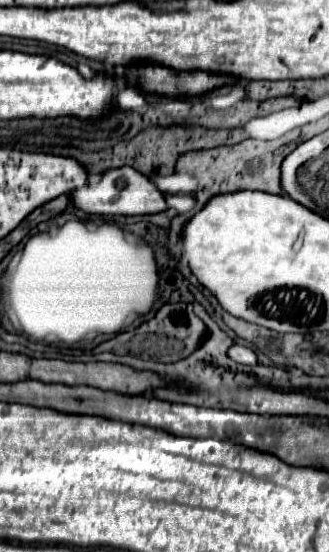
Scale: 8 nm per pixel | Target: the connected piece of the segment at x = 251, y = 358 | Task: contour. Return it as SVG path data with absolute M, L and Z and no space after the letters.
M235 344L233 348L229 348L229 358L239 362L239 364L257 364L255 352L251 348L247 348L247 346L237 346Z

